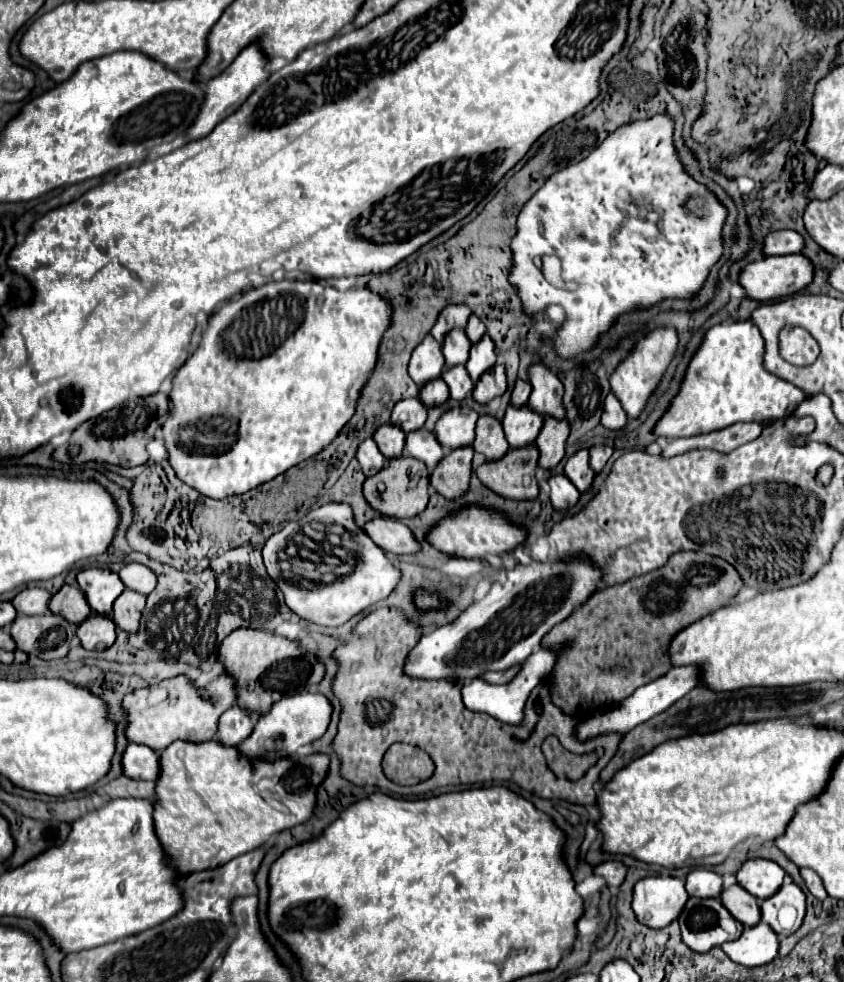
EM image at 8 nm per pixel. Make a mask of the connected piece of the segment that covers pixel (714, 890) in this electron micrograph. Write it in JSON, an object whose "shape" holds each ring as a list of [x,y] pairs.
{"shape":[[[692,869],[686,877],[686,889],[692,897],[720,897],[722,893],[722,875],[710,869]]]}

